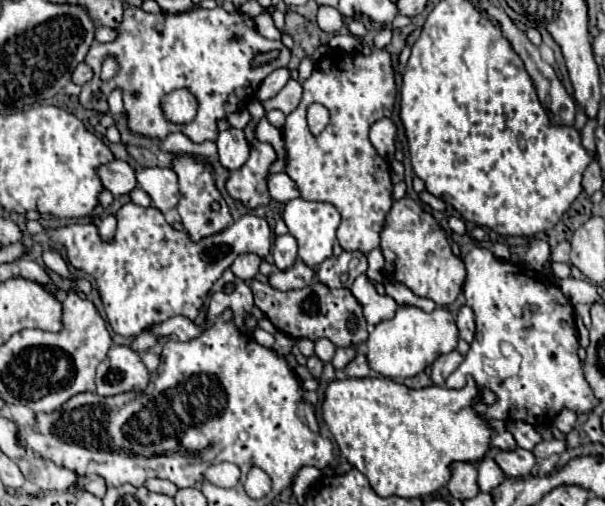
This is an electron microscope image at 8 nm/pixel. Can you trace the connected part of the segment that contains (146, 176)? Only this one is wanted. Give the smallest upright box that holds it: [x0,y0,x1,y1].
[136,167,180,213]

